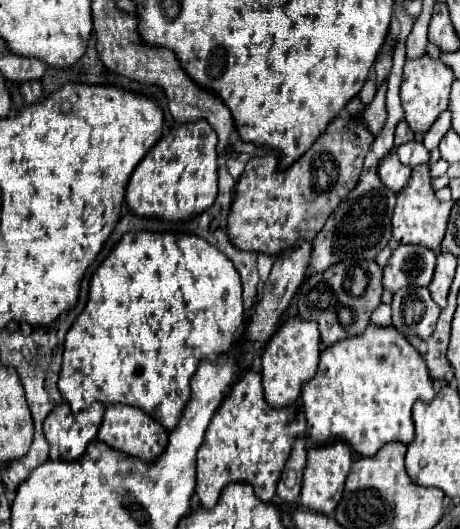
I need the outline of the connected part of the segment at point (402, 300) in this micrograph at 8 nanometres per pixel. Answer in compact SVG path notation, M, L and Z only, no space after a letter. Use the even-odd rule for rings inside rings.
M407 287L393 295L393 325L403 335L417 335L421 339L431 337L441 309L431 299L427 287Z

